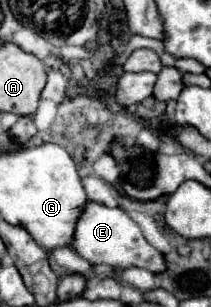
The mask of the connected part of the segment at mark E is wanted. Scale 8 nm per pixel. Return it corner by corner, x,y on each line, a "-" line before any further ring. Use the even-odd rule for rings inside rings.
88,203
84,215
80,217
78,225
76,225
76,235
74,235
74,243
72,249
84,257
86,261
90,261
92,265
110,265
112,269
128,269
128,267
140,267
146,269
150,273
164,273
166,271
166,259
164,255
152,247
140,227
126,215
126,211
118,209
118,207
104,207
98,203

